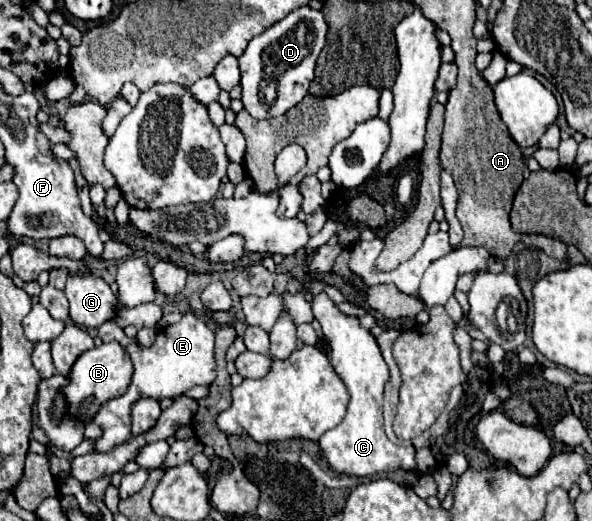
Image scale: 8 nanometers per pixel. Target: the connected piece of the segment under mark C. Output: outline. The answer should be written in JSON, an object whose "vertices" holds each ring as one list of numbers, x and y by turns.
{"vertices":[[325,294,313,298,313,314,321,322,323,334,331,346,331,366,343,380,349,392,347,414,343,422,319,438,319,446,329,462,329,468,345,476,371,476,387,470,415,470,415,448,393,444,383,428,383,386,389,380,389,368,381,356,377,340,369,330,359,326,359,320,345,316,335,308,335,302]]}

